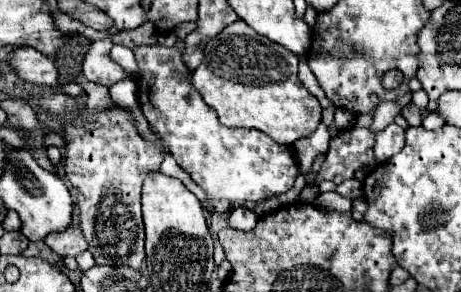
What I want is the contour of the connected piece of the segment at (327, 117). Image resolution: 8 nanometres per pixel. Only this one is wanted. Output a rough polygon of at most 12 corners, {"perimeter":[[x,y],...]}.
{"perimeter":[[330,102],[322,111],[322,122],[327,125],[331,137],[341,131],[333,125],[336,107]]}

